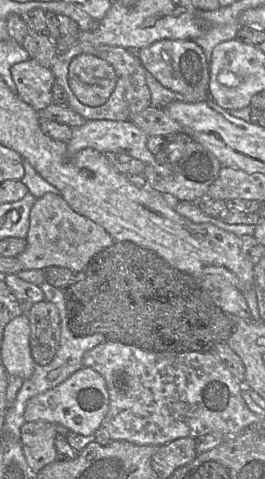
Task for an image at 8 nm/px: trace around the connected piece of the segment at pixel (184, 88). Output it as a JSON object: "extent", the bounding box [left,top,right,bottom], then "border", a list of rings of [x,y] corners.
{"extent":[137,39,209,94],"border":[[[163,39],[137,51],[149,73],[165,88],[181,94],[207,94],[209,66],[202,48],[194,40]]]}

